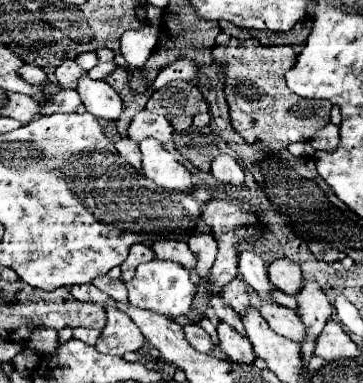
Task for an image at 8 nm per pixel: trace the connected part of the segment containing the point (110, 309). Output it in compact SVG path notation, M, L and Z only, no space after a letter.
M104 306L104 310L108 322L102 330L100 340L96 342L96 348L102 354L114 354L114 356L140 350L144 344L144 336L142 332L138 332L138 326L122 310L114 306Z

